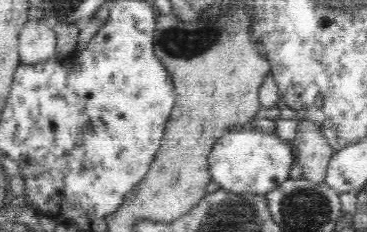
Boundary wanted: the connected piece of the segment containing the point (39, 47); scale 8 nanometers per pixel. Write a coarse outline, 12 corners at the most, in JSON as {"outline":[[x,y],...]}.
{"outline":[[48,17],[29,19],[18,35],[24,65],[51,59],[56,32]]}

